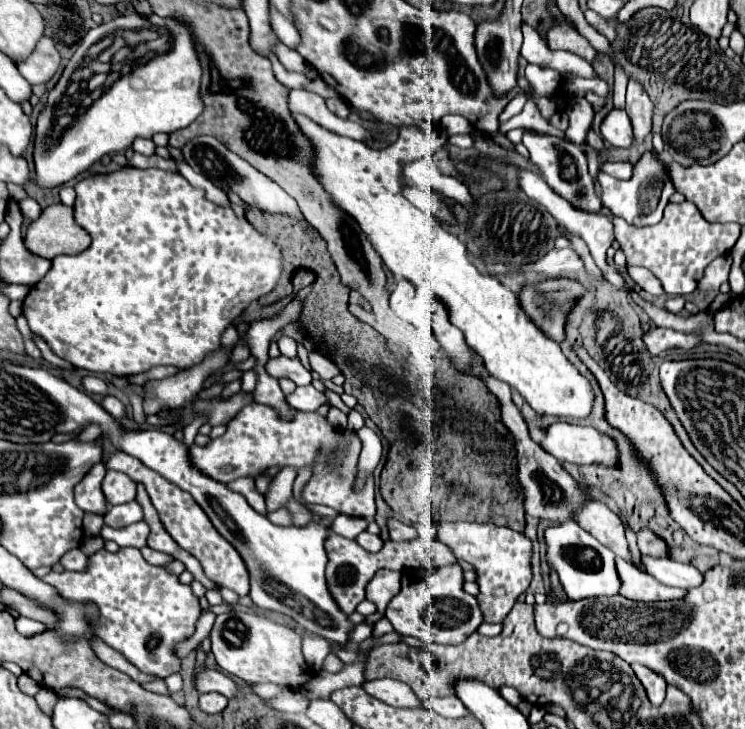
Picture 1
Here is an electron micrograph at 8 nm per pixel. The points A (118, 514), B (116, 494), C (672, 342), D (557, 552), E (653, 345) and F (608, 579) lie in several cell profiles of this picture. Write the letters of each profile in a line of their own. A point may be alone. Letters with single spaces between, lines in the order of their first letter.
A
B
C E
D F

